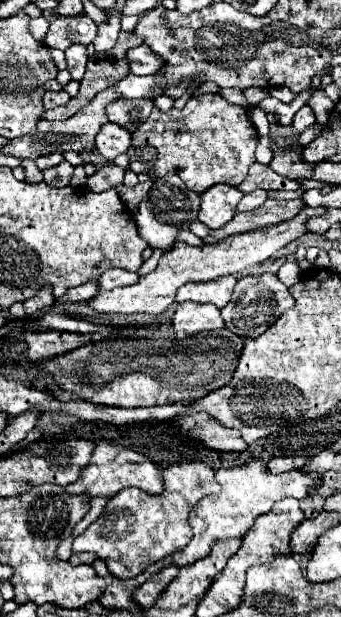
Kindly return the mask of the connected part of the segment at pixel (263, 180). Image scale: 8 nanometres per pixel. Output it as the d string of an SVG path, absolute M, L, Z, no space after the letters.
M252 164L246 180L238 186L244 194L250 194L256 188L262 190L298 190L300 184L296 180L286 180L284 176L278 176L270 166L264 164Z

